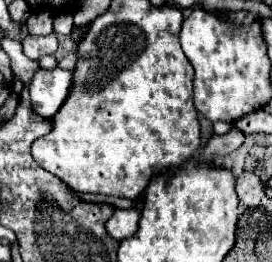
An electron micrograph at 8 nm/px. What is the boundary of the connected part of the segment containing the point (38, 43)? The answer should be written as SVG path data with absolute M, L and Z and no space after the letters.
M48 34L48 36L28 36L28 38L24 38L22 46L24 46L24 54L28 58L38 60L44 54L54 54L56 52L58 38L56 38L56 34Z

